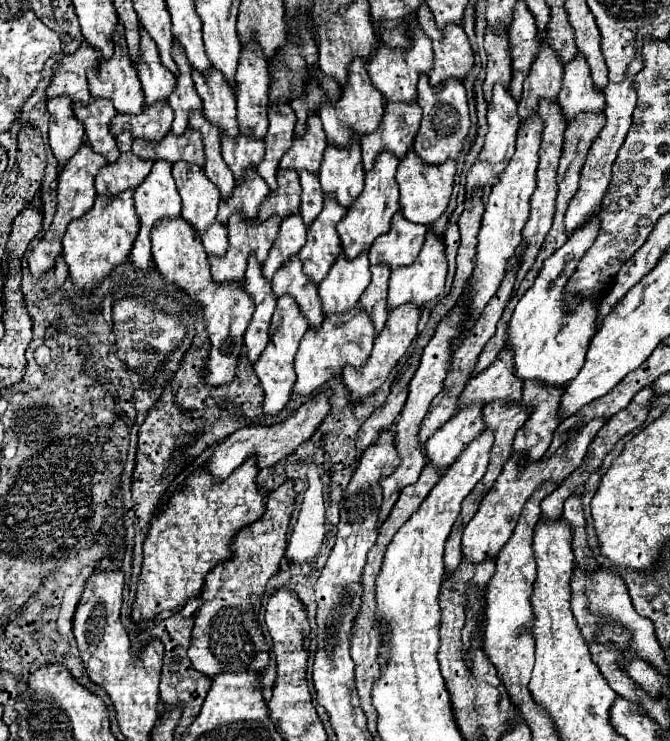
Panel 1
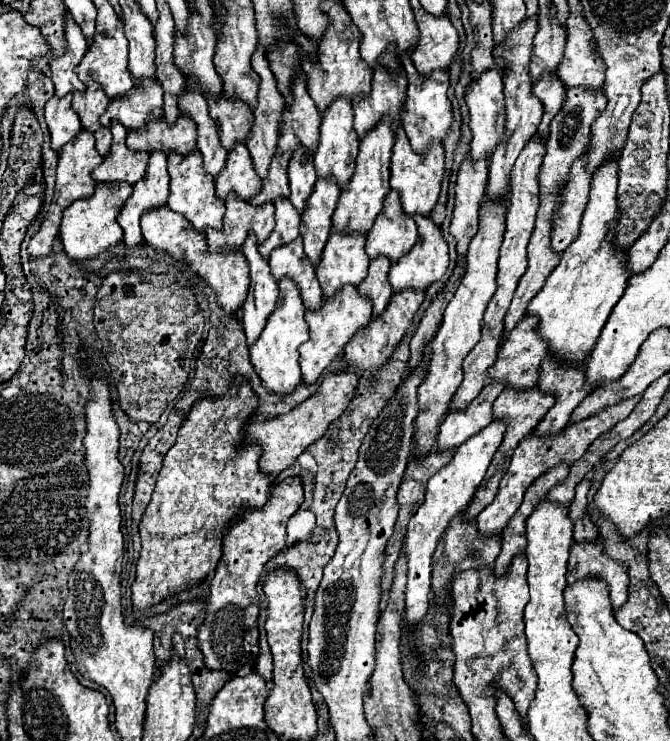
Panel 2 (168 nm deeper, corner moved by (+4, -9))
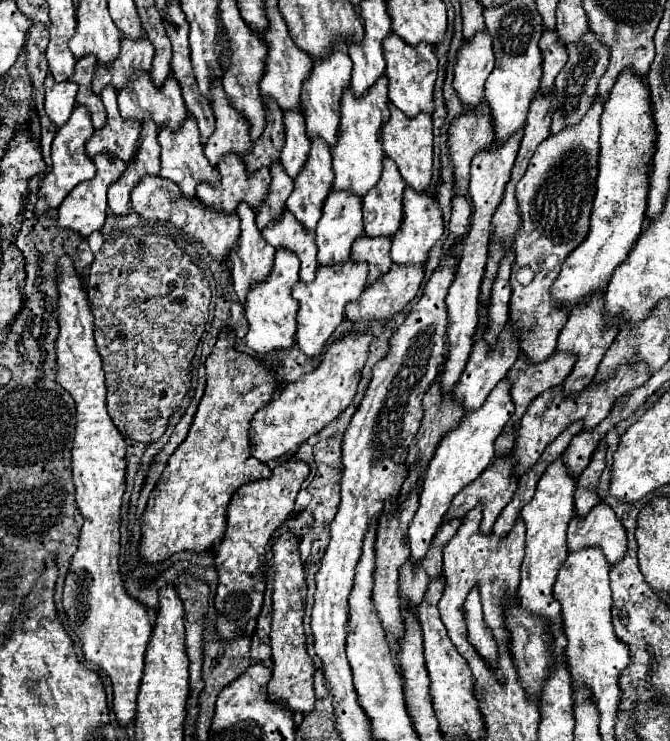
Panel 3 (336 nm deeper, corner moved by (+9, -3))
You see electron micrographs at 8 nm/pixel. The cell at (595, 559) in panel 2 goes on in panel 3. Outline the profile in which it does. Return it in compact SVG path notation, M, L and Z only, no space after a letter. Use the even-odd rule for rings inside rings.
M600 502L586 516L574 516L568 526L568 550L600 546L610 564L616 564L626 554L624 526L614 510Z

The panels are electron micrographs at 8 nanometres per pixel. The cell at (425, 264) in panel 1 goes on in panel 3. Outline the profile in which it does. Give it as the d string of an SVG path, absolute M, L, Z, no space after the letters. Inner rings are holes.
M410 186L404 190L404 218L402 226L392 238L392 250L390 256L394 264L424 264L428 260L430 248L442 238L444 224L442 224L442 210L434 196L428 192L416 192L410 190Z

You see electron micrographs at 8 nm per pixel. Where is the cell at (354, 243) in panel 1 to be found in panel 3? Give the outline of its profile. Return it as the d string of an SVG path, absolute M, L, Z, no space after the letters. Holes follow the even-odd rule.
M378 78L362 98L356 98L350 86L344 88L340 100L340 126L338 126L338 140L332 148L332 162L334 162L334 190L354 190L358 196L364 196L382 174L382 138L380 130L384 126L384 114L388 114L388 78Z

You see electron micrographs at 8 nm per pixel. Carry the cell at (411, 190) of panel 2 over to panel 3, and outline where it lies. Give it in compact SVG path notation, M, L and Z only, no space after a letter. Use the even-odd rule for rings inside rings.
M390 102L390 120L382 130L382 146L386 156L396 162L406 184L424 192L432 178L432 114L418 114L410 118Z

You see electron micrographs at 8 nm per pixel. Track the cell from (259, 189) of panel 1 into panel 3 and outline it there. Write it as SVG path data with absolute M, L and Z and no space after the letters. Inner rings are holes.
M216 78L216 82L212 84L214 86L210 86L210 100L216 118L216 128L204 146L204 154L210 160L210 164L216 166L216 162L220 162L220 158L230 152L238 156L246 154L246 150L250 150L252 138L250 138L250 124L228 102L222 90L222 82Z

